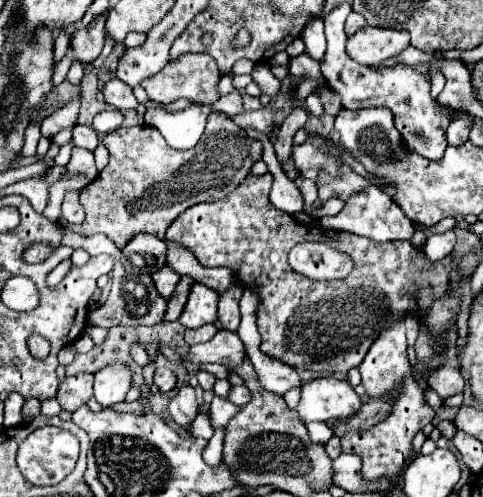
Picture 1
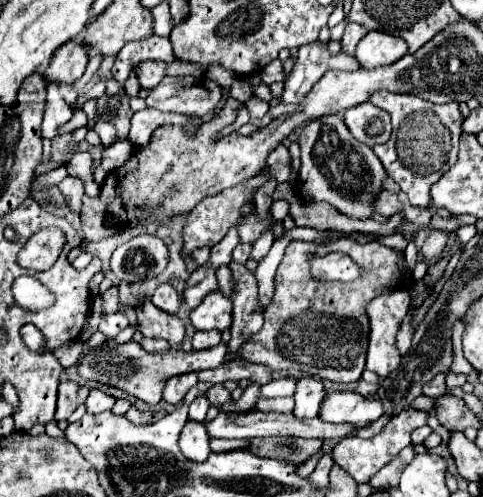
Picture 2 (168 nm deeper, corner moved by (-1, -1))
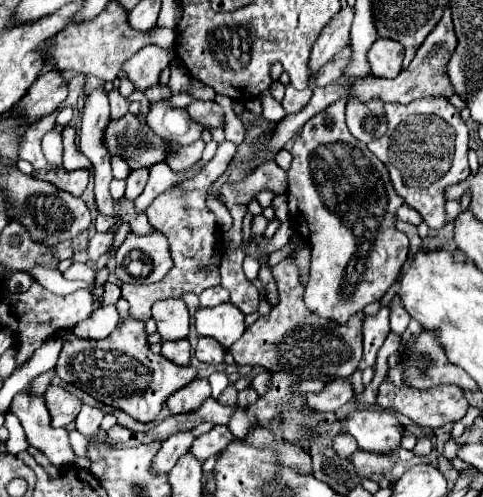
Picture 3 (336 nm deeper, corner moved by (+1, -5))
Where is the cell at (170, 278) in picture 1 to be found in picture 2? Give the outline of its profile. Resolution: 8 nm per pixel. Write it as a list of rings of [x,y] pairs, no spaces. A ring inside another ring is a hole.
[[[164,283],[164,285],[160,285],[160,287],[156,289],[156,293],[152,295],[152,303],[154,303],[158,309],[170,313],[170,315],[176,315],[178,309],[180,309],[180,295],[176,293],[176,289],[174,289],[172,285]]]

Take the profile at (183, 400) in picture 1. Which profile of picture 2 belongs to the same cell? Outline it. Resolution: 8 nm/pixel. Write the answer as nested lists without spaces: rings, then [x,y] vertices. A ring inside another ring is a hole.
[[[188,421],[182,435],[180,435],[180,441],[178,441],[178,447],[182,451],[182,455],[192,461],[192,463],[204,463],[210,455],[210,447],[208,447],[208,433],[206,433],[206,427],[202,423],[192,423]]]

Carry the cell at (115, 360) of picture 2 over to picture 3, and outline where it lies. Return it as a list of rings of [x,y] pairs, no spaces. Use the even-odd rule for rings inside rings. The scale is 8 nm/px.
[[[126,301],[122,305],[124,307],[120,311],[120,319],[124,323],[122,327],[116,327],[112,335],[108,335],[106,339],[80,339],[74,333],[64,337],[62,351],[56,363],[56,373],[62,381],[76,385],[78,389],[90,393],[94,399],[116,409],[122,409],[134,419],[148,423],[158,417],[168,395],[190,383],[198,375],[198,369],[192,365],[178,367],[170,359],[152,353],[144,329],[138,329],[144,327],[142,321],[136,321],[128,315]]]

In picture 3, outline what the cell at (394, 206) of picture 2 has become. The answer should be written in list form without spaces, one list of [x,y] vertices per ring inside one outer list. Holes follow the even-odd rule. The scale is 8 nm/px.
[[[406,203],[396,211],[396,217],[402,219],[402,221],[406,221],[406,223],[412,223],[412,225],[418,225],[422,221],[422,217],[414,209],[410,209]]]

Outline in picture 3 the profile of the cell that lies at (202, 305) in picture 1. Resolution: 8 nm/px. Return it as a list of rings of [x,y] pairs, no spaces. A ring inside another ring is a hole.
[[[222,303],[212,309],[200,307],[194,317],[198,335],[214,337],[216,341],[220,341],[222,347],[230,347],[232,343],[236,343],[246,329],[244,313],[232,303]]]

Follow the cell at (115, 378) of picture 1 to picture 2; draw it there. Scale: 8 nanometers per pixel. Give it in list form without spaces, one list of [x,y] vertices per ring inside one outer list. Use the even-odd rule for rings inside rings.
[[[92,389],[84,405],[86,405],[86,413],[92,413],[92,415],[94,415],[94,413],[110,411],[110,409],[114,407],[114,403],[116,403],[116,399],[114,399],[114,397],[110,397],[110,395],[102,393],[100,389]]]

